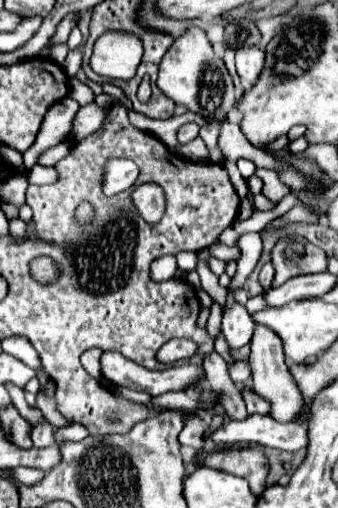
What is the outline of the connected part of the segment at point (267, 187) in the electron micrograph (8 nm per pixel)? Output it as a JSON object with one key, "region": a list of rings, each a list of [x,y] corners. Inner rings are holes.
{"region":[[[257,169],[255,175],[263,181],[261,193],[263,193],[271,203],[279,203],[279,201],[289,195],[289,193],[293,193],[291,187],[287,187],[287,185],[281,181],[281,177],[279,177],[279,173],[277,173],[275,169]]]}

